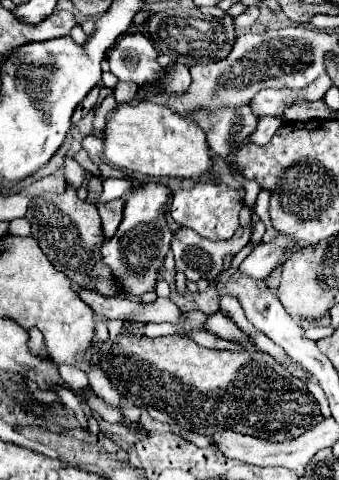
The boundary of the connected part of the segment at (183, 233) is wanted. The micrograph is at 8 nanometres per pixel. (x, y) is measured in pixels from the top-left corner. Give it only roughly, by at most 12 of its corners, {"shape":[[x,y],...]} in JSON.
{"shape":[[239,226],[225,242],[181,228],[173,240],[175,266],[187,280],[211,280],[223,258],[253,234]]}

